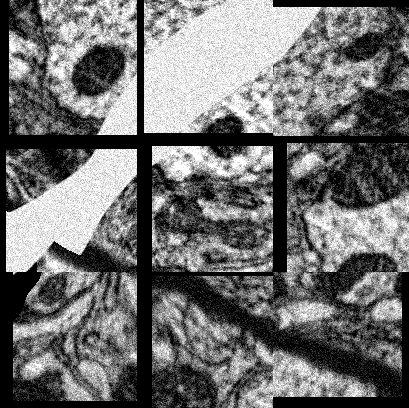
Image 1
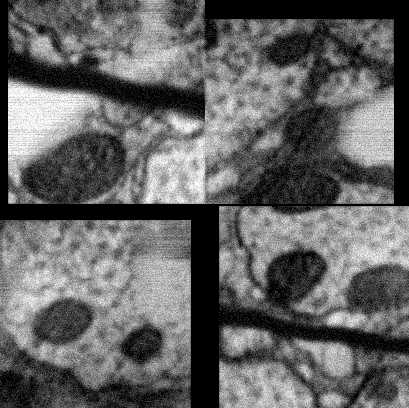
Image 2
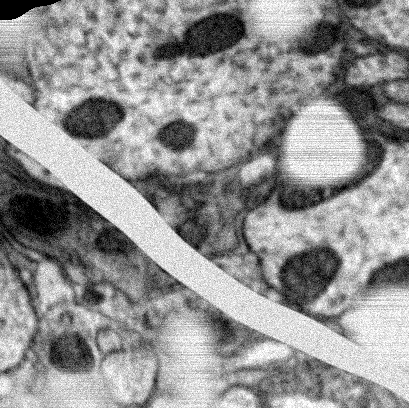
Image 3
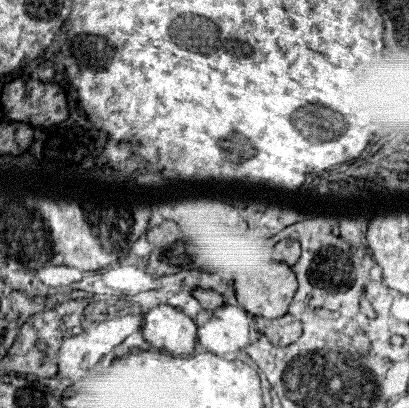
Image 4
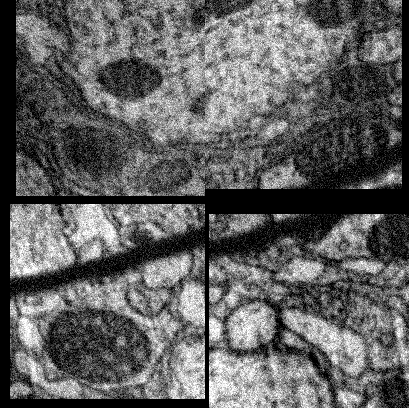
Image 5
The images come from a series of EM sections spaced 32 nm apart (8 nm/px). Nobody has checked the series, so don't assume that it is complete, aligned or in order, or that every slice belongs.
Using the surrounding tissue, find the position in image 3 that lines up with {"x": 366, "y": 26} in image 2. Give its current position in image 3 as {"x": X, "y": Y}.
{"x": 389, "y": 18}

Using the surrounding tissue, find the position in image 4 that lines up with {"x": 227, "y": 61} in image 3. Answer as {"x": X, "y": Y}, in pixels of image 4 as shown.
{"x": 182, "y": 65}

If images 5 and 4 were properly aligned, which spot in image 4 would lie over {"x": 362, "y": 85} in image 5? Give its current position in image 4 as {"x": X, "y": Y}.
{"x": 66, "y": 149}

